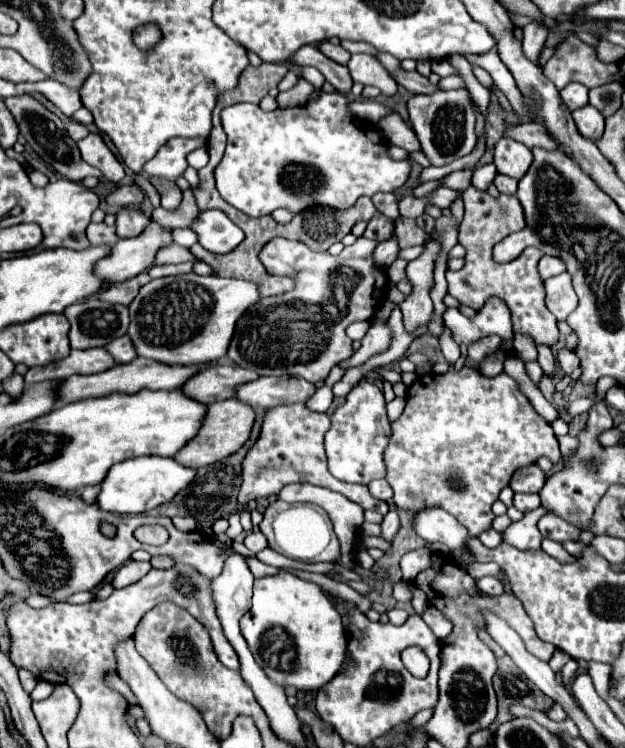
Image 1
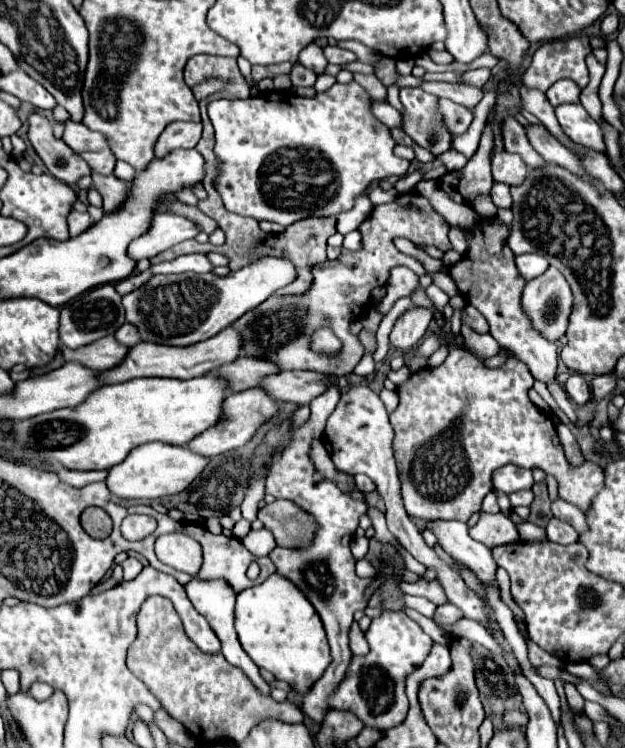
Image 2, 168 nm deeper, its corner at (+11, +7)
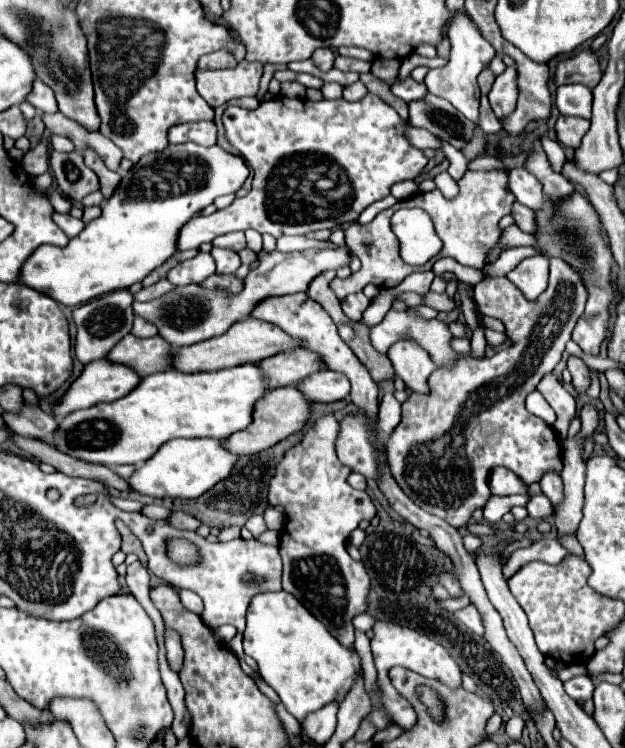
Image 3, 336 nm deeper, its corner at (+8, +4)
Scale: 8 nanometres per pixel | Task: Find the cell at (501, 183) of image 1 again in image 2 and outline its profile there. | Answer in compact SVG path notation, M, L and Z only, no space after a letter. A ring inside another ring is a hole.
M494 181L492 189L490 189L490 197L494 201L496 207L510 207L512 205L512 197L510 197L510 187L506 183Z

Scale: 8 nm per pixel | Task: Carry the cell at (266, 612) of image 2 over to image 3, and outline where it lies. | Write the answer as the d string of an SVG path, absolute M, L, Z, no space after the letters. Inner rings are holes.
M263 592L247 610L243 650L257 662L261 678L277 692L279 700L299 722L307 714L331 702L343 702L361 672L361 656L343 646L323 624L317 622L295 596L287 592Z

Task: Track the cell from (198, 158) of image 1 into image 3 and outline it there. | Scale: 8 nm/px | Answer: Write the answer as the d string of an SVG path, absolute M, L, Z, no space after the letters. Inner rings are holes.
M169 144L163 152L151 152L143 156L119 182L117 190L109 200L101 204L101 216L83 228L83 232L69 240L67 246L39 246L27 264L21 270L21 282L47 292L53 300L65 306L79 306L91 298L103 296L113 290L125 290L135 282L141 282L147 274L159 268L165 260L169 260L177 248L177 236L181 228L195 218L205 206L213 204L215 198L225 194L235 194L243 182L247 180L249 170L241 156L223 150L221 146L199 146L199 144Z

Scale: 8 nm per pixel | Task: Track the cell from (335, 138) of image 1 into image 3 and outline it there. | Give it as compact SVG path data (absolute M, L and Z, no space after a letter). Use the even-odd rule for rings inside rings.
M367 94L361 102L347 100L291 100L277 96L261 102L255 110L229 106L223 114L227 140L241 152L253 168L253 188L245 198L233 200L231 206L217 210L201 220L191 220L179 234L179 250L199 248L217 236L253 228L261 234L281 238L285 234L307 234L321 228L337 228L345 222L357 222L359 214L373 202L391 194L391 186L403 180L417 178L427 166L423 152L409 144L405 128L407 122L383 100Z

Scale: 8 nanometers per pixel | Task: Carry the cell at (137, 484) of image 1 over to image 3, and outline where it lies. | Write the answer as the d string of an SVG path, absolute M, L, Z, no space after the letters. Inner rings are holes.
M179 438L179 440L171 440L171 444L163 444L163 448L159 448L159 452L129 478L129 484L133 486L135 492L153 498L163 498L163 496L199 498L203 492L211 490L217 482L229 478L237 460L239 460L237 454L223 448L223 440Z

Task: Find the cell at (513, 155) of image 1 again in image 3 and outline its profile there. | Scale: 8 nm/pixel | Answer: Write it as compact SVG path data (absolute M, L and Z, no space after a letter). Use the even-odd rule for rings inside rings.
M513 168L509 172L509 188L523 206L527 206L535 212L539 212L543 208L545 194L543 194L541 182L525 168Z

